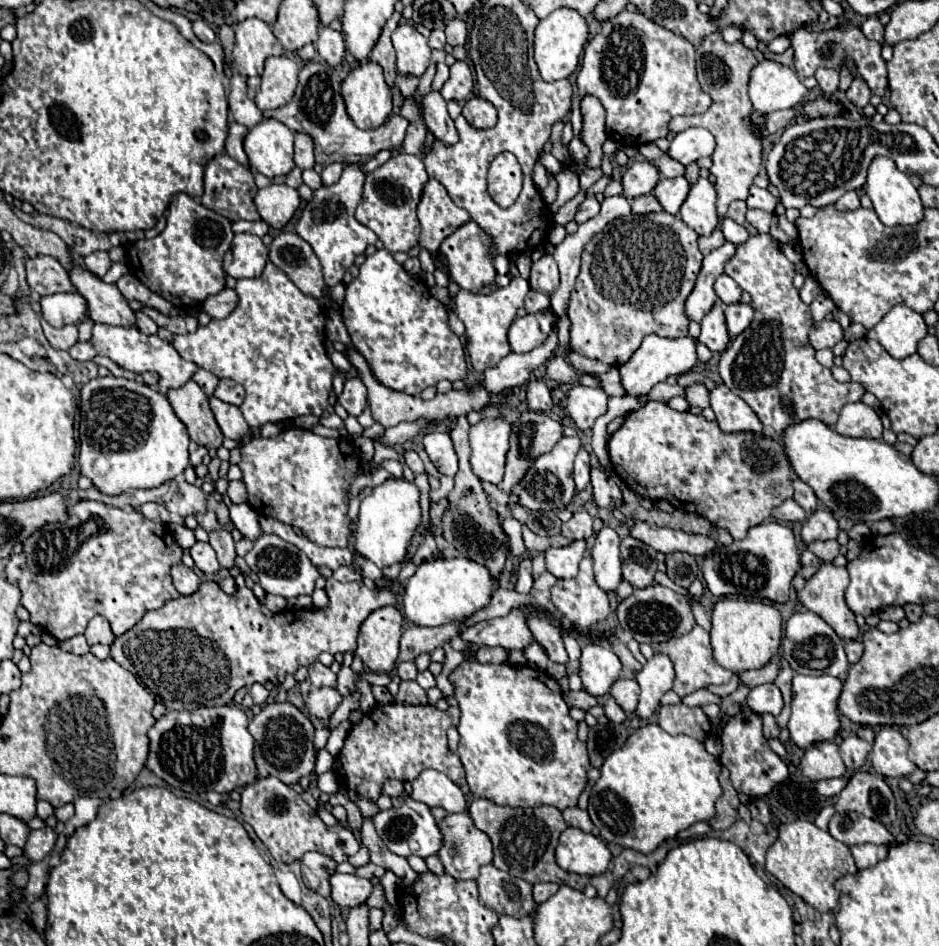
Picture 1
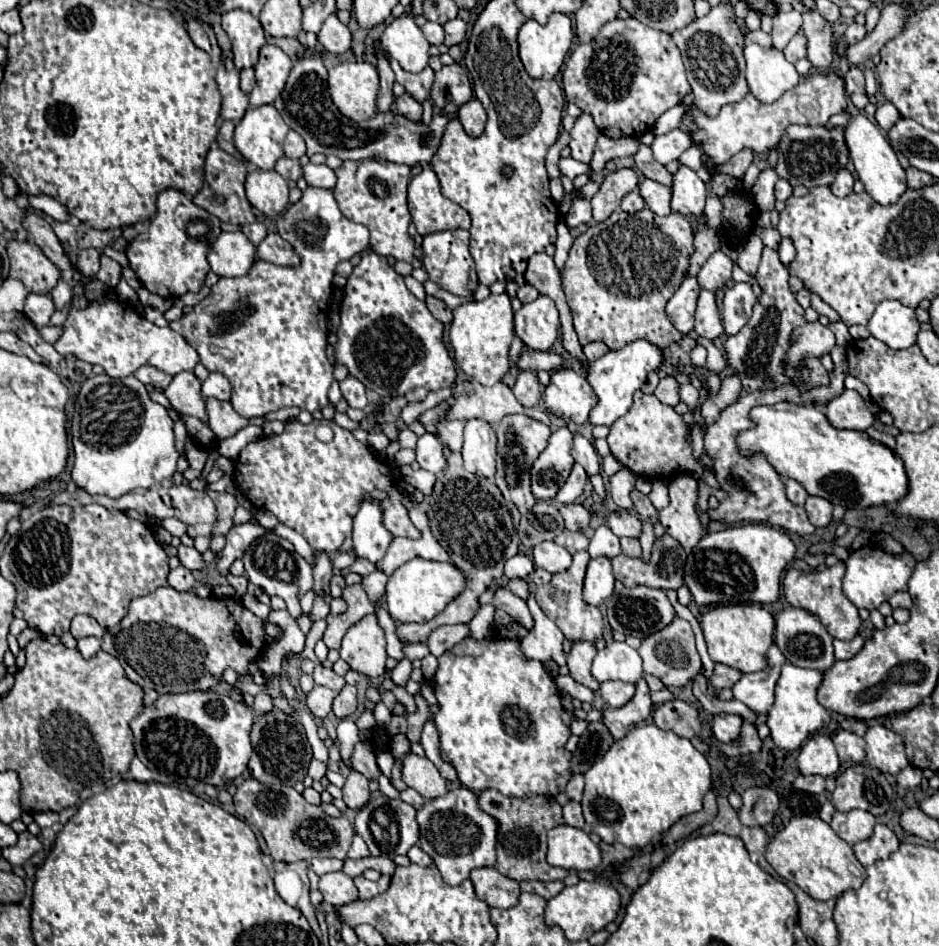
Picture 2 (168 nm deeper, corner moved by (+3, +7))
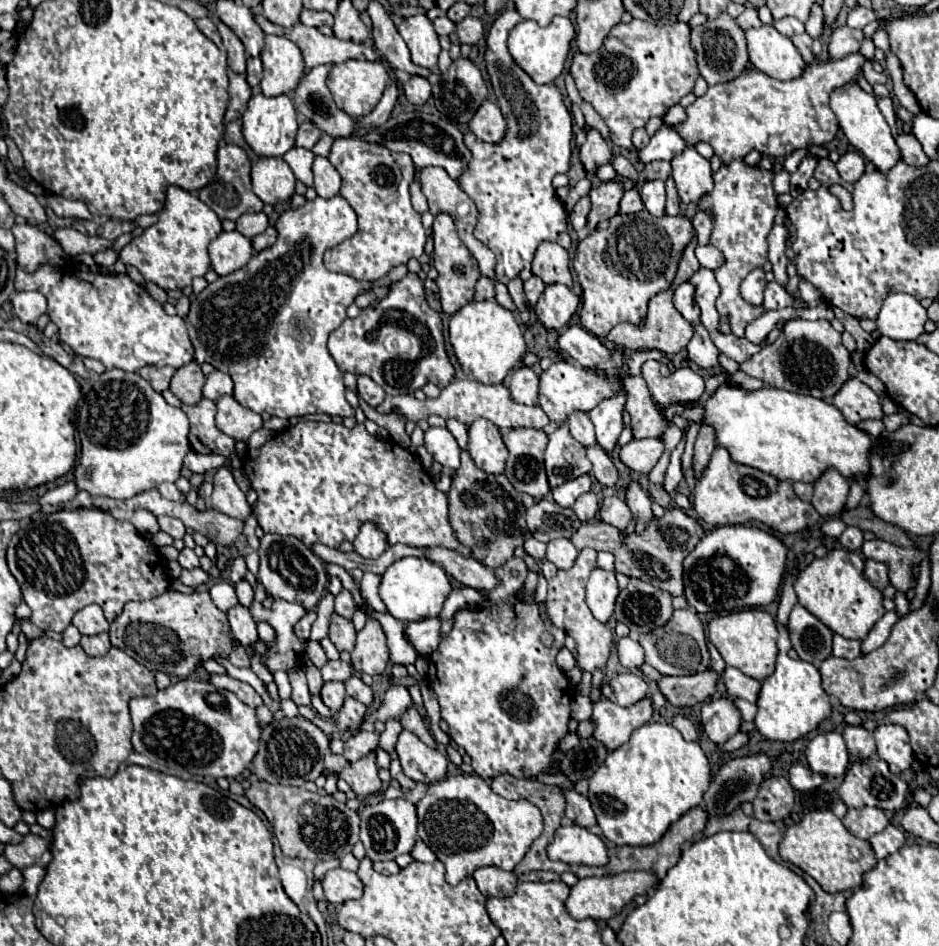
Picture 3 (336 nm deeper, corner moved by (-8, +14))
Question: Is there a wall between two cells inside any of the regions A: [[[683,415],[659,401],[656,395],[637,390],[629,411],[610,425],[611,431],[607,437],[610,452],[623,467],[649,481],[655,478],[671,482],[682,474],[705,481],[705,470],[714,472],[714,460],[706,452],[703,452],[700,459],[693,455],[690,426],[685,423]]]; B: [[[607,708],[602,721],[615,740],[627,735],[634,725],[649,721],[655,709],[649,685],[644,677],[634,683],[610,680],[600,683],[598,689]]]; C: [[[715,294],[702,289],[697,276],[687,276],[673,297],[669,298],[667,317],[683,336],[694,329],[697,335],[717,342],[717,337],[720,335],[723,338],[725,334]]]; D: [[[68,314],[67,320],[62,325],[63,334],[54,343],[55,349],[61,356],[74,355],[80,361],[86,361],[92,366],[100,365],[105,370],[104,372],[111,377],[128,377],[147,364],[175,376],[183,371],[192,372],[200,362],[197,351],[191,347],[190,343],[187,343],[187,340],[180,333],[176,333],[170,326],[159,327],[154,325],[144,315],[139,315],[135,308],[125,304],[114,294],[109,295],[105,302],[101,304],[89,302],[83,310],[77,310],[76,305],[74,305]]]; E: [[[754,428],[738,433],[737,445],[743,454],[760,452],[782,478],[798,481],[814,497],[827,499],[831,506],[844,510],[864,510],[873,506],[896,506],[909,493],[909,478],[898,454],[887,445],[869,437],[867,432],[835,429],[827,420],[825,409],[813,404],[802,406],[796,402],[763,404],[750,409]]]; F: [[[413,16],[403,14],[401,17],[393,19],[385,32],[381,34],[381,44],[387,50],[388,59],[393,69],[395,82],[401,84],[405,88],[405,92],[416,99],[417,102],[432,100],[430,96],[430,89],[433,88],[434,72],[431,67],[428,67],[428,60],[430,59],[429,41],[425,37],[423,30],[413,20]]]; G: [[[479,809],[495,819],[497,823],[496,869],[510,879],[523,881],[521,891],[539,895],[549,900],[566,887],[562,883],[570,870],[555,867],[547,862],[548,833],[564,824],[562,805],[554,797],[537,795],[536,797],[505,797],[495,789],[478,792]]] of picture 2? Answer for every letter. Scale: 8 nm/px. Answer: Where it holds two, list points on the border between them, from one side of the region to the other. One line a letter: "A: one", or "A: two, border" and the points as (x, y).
A: one
B: two, border (636, 684), (634, 693), (627, 702), (617, 707), (607, 706)
C: two, border (701, 288), (697, 294), (696, 307), (693, 313), (694, 328)
D: one
E: one
F: two, border (388, 56), (394, 58), (409, 72), (416, 73), (427, 66)
G: two, border (523, 881), (526, 879), (558, 879), (561, 882)

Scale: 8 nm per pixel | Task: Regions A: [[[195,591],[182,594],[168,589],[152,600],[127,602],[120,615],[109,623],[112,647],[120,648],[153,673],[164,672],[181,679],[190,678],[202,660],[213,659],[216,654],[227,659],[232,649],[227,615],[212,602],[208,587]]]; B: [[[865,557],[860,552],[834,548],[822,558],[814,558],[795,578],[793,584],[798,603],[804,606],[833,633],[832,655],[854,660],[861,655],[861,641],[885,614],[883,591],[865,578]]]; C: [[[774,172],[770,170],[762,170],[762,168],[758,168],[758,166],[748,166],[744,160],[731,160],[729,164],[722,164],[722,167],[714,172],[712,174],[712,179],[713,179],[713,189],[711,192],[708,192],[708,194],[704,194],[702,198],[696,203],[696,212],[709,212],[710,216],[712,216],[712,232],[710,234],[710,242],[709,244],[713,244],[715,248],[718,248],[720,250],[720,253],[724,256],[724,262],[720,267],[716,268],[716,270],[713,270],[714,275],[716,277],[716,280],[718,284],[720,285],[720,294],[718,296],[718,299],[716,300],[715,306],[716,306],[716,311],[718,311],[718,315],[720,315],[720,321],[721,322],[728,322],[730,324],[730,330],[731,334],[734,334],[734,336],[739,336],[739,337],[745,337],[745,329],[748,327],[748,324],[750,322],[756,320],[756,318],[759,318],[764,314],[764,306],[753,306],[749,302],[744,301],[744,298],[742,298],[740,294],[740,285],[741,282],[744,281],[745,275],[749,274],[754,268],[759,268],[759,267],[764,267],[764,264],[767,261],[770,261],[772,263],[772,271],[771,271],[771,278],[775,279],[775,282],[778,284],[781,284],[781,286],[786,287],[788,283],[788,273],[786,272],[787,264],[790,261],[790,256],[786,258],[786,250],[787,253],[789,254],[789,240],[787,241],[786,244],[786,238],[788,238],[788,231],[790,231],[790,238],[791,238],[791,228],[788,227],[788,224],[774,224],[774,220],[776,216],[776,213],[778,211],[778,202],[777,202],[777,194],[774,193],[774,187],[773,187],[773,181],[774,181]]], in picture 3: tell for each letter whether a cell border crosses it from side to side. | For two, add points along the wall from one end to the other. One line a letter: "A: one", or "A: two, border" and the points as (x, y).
A: one
B: two, border (833, 635), (837, 633), (848, 639), (860, 641)
C: two, border (774, 224), (766, 236), (768, 260)

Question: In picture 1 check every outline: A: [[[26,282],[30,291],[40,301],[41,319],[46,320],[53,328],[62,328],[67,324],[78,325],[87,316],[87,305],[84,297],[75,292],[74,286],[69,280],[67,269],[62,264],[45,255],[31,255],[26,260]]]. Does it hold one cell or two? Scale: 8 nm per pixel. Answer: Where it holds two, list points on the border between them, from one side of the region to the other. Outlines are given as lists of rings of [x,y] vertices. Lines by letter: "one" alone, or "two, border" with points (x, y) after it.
A: two, border (74, 291), (43, 295), (38, 298)

